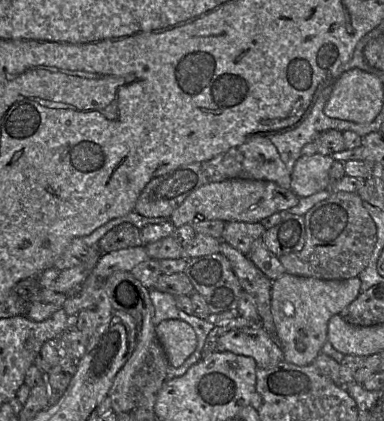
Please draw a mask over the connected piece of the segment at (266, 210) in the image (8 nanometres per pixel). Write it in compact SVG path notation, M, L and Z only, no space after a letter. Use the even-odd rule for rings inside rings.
M231 178L202 185L192 191L172 212L168 220L175 228L195 220L222 220L224 222L260 222L262 219L294 207L299 201L290 189L268 180Z

